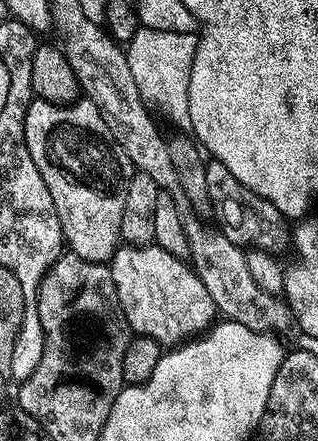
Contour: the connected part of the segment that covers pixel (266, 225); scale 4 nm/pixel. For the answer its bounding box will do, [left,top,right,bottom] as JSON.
[206,159,290,255]

